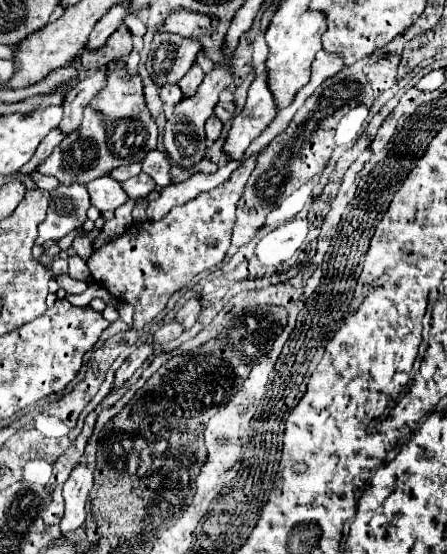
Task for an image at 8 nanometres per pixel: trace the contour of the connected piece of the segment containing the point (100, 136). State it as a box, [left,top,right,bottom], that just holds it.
[39,60,157,184]

